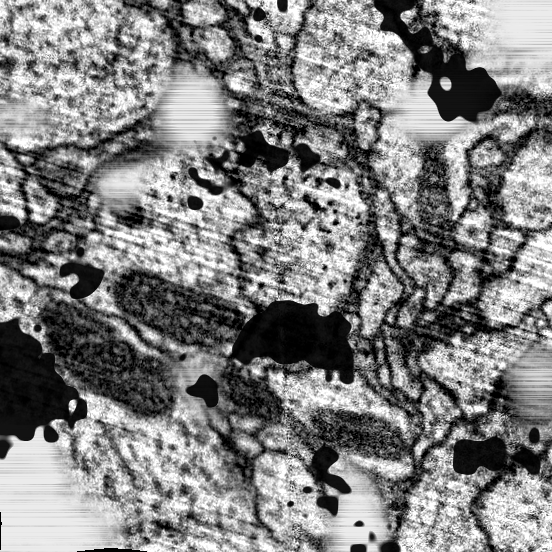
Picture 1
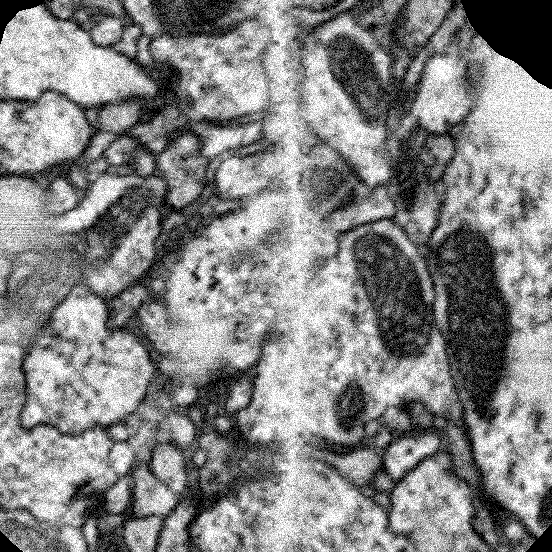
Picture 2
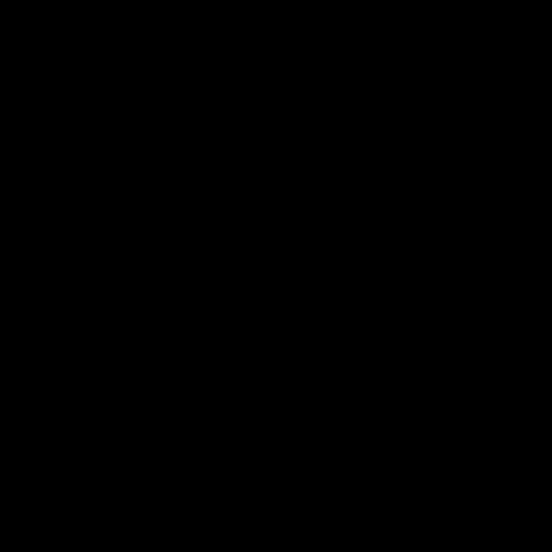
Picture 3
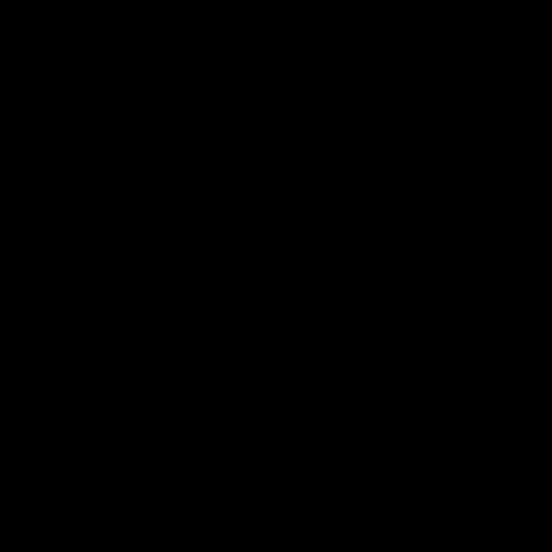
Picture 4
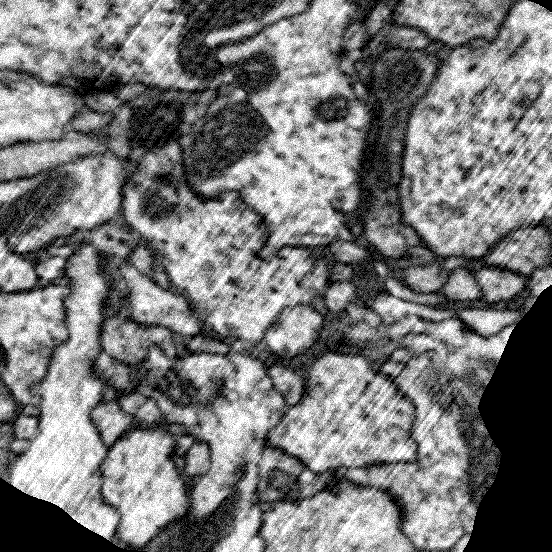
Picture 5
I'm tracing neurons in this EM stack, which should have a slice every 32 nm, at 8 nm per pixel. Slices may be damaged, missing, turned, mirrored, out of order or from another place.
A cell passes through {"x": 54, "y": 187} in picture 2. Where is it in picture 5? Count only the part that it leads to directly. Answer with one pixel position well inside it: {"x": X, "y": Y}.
{"x": 197, "y": 461}

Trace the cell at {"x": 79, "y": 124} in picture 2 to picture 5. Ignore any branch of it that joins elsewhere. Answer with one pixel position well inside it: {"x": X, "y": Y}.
{"x": 140, "y": 480}

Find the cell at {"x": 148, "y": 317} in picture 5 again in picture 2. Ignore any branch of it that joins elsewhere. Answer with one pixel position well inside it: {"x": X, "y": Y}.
{"x": 236, "y": 177}

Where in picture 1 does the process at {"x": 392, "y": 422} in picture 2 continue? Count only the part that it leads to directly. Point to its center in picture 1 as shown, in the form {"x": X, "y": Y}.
{"x": 81, "y": 227}

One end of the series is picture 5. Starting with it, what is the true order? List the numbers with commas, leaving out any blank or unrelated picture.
5, 1, 2

